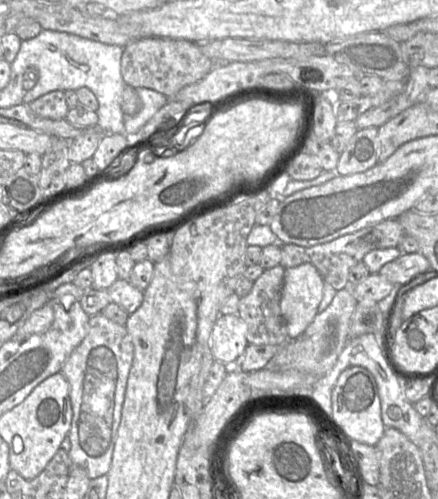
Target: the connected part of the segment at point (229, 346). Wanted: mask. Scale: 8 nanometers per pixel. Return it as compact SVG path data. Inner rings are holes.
M238 314L219 315L210 335L210 350L214 360L233 366L249 345L247 325Z

